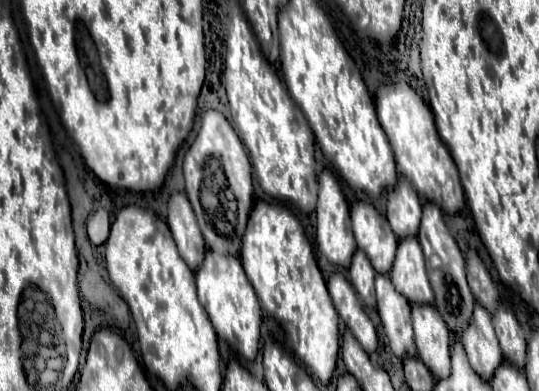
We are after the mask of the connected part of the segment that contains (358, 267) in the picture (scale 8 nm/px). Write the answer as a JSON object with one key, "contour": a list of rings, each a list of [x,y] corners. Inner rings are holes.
{"contour":[[[357,251],[353,255],[351,267],[349,267],[349,279],[359,295],[359,299],[367,305],[367,307],[375,307],[377,299],[373,295],[373,279],[375,279],[377,271],[373,271],[373,267],[369,267],[369,259],[365,259],[363,251]]]}

